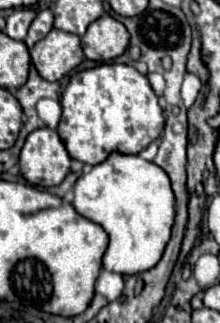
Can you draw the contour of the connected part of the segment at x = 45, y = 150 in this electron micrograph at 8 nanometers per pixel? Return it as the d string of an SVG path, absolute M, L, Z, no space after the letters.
M34 130L20 152L22 176L38 188L58 186L70 172L70 154L56 130Z

